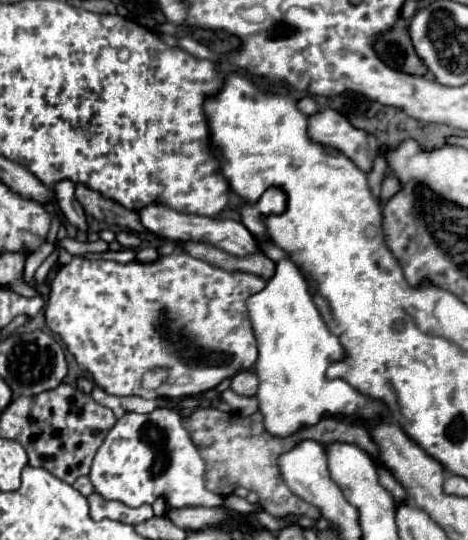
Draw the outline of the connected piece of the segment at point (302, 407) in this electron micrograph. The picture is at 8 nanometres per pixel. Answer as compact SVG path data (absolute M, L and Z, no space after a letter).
M267 189L255 205L245 205L241 209L241 223L257 237L261 251L277 263L275 277L267 287L249 297L249 317L253 323L255 339L259 345L259 359L255 363L255 373L259 377L259 413L263 415L265 429L273 437L295 435L303 427L317 425L325 415L337 415L351 419L355 423L369 425L385 417L385 403L371 401L365 393L357 391L343 379L327 379L325 371L331 363L337 363L345 357L339 337L329 333L323 317L319 315L307 283L297 269L277 245L269 239L261 215L283 213L285 193L281 189Z

